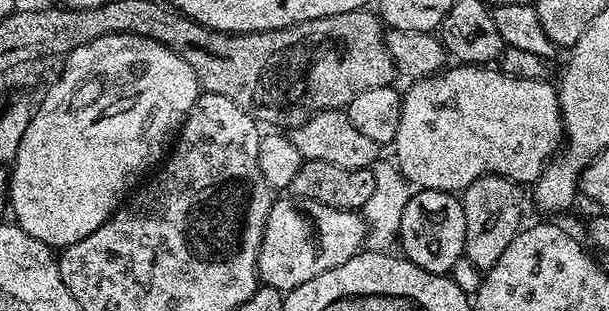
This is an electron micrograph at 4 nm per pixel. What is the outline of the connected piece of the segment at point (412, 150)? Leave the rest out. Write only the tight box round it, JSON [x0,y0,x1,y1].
[394,63,564,194]

